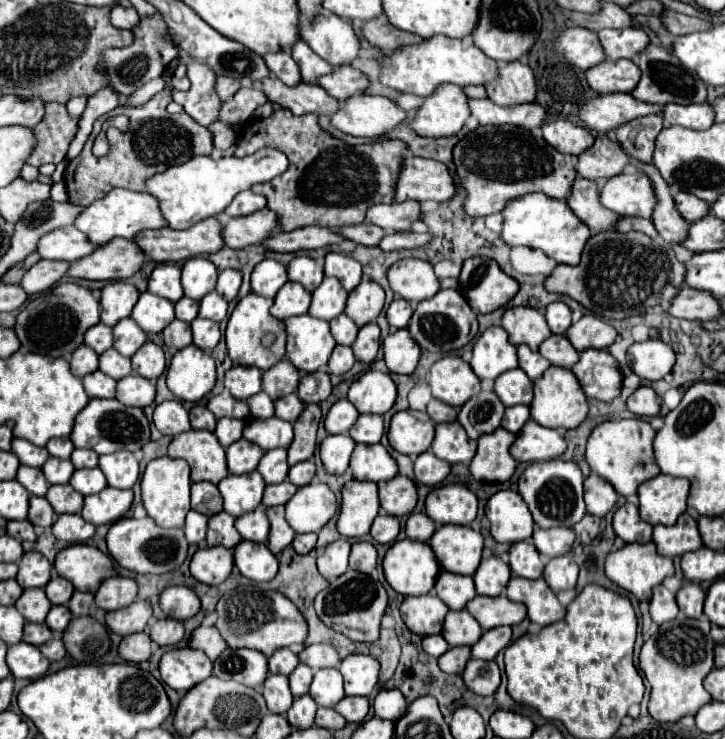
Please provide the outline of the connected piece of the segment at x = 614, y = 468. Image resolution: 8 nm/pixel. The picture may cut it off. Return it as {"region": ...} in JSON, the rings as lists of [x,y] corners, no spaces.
{"region":[[[618,419],[618,421],[604,421],[594,427],[588,447],[586,447],[586,461],[594,473],[604,477],[614,485],[614,489],[624,495],[636,495],[638,485],[656,477],[660,473],[652,449],[652,441],[656,431],[648,421],[640,419]]]}

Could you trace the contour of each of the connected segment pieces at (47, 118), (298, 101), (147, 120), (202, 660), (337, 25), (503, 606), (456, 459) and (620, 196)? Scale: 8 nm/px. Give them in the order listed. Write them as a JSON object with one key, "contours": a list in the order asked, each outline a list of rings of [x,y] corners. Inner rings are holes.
{"contours":[[[[54,101],[46,103],[44,119],[32,129],[36,147],[26,163],[40,167],[44,163],[58,165],[60,161],[64,161],[68,153],[68,145],[78,131],[78,121],[80,117],[72,117],[66,111],[66,105]]],[[[274,75],[264,77],[260,83],[262,83],[264,95],[272,103],[278,103],[284,109],[290,109],[294,115],[304,115],[304,113],[328,115],[340,107],[340,101],[330,97],[320,85],[300,81],[298,85],[288,87]]],[[[170,81],[164,91],[156,93],[148,103],[140,107],[116,107],[110,115],[124,113],[130,119],[128,131],[120,129],[108,129],[108,143],[110,151],[104,157],[94,157],[90,145],[84,147],[78,159],[74,159],[64,175],[66,191],[68,191],[68,203],[78,207],[88,207],[96,197],[104,197],[108,189],[122,187],[130,191],[142,191],[144,181],[156,173],[166,171],[168,167],[180,165],[190,161],[196,155],[210,155],[212,145],[212,133],[192,121],[190,115],[184,111],[178,115],[170,115],[166,111],[166,99],[170,97]]],[[[190,647],[172,649],[162,655],[160,675],[168,687],[178,693],[186,693],[196,683],[212,675],[212,661],[208,661],[204,653]]],[[[320,13],[308,25],[298,25],[300,37],[332,67],[348,65],[360,49],[360,41],[348,21]]],[[[476,595],[472,601],[468,601],[466,609],[480,621],[482,629],[492,629],[500,625],[518,625],[526,617],[526,609],[520,603],[510,601],[504,595],[498,597],[482,597]]],[[[458,421],[454,423],[438,423],[436,437],[432,441],[432,453],[448,463],[464,463],[468,465],[476,453],[476,445],[464,433]]],[[[620,173],[602,185],[600,203],[620,217],[636,215],[650,219],[652,205],[656,205],[656,195],[652,193],[652,183],[642,173]]]]}

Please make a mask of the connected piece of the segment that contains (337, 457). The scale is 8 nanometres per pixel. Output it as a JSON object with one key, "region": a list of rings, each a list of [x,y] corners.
{"region":[[[328,435],[320,443],[320,457],[322,457],[322,463],[328,469],[328,473],[342,475],[348,469],[354,447],[356,447],[356,443],[352,441],[350,435]]]}

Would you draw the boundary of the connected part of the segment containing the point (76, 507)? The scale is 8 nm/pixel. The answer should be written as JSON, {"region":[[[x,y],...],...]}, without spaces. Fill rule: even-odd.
{"region":[[[50,485],[46,499],[50,501],[52,509],[62,515],[62,513],[80,513],[84,497],[72,489],[72,485]]]}

